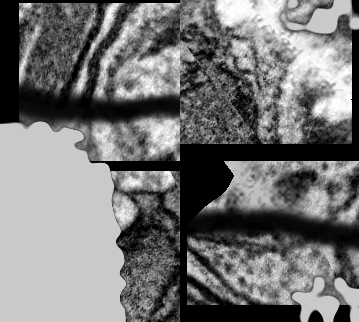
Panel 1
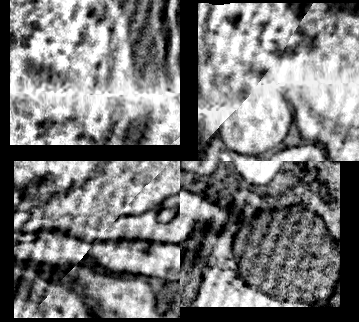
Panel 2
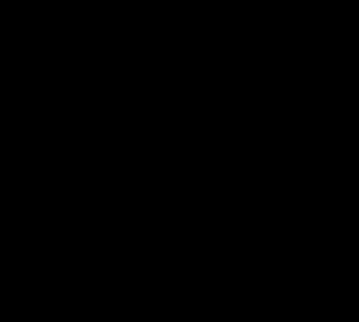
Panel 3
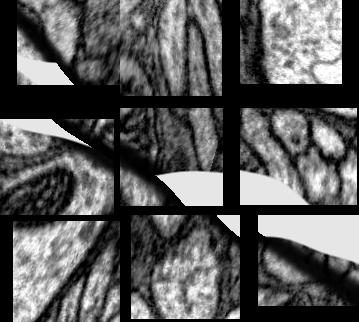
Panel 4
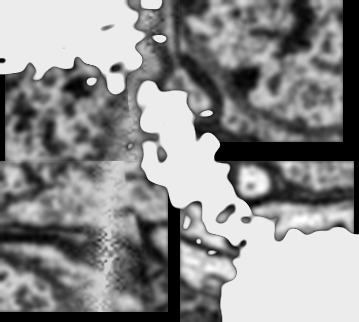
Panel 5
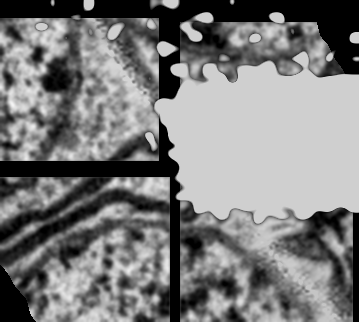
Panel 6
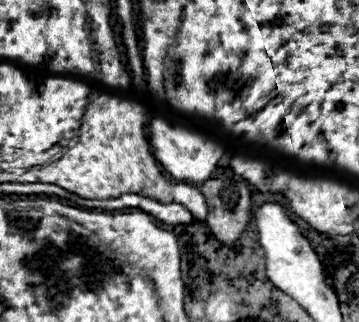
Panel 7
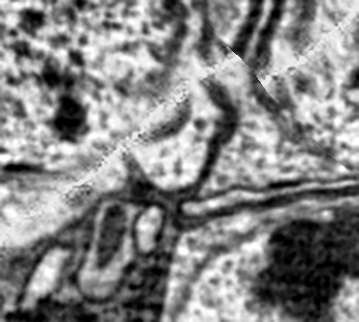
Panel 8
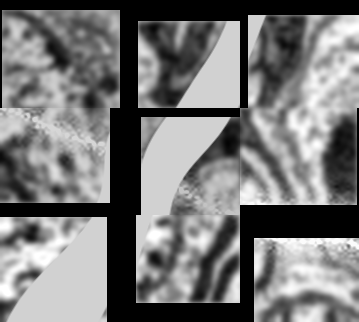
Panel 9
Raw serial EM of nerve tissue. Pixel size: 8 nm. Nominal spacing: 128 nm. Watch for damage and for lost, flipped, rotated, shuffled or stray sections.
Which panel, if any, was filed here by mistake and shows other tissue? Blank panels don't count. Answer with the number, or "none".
4

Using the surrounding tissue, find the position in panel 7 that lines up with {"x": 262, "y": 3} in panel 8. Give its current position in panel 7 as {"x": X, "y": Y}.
{"x": 117, "y": 19}

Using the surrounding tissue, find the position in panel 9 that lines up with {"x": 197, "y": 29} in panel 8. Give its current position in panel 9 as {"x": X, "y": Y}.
{"x": 184, "y": 265}

